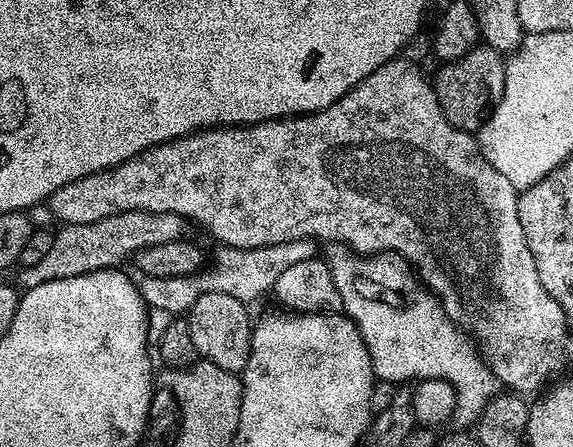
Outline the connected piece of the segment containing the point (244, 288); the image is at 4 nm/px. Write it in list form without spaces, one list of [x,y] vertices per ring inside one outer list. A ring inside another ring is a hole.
[[[297,239],[281,242],[278,245],[260,246],[256,249],[238,249],[220,245],[209,263],[196,274],[181,275],[174,278],[148,278],[143,276],[138,282],[141,293],[149,308],[165,309],[173,315],[187,314],[192,305],[206,293],[225,293],[230,297],[250,305],[252,301],[273,290],[277,278],[289,266],[317,256],[317,242],[312,239]]]

